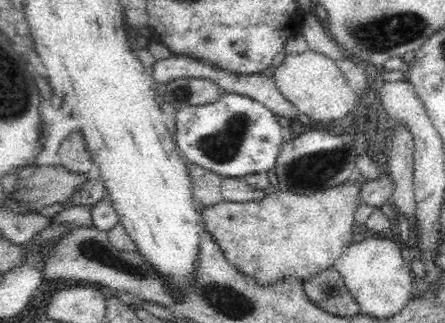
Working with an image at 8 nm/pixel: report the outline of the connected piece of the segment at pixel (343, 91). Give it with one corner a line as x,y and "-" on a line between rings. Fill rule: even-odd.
306,50
299,55
287,56
276,68
273,77
282,97
294,105
298,114
305,114
317,123
330,123
350,114
357,119
360,98
349,88
346,77
340,73
334,61
324,55

